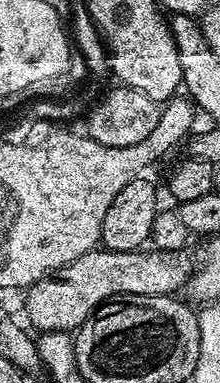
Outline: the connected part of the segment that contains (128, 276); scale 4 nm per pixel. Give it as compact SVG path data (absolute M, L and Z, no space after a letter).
M97 248L78 256L70 264L66 264L60 270L53 270L42 280L38 280L32 286L27 287L24 298L24 306L28 309L28 318L37 326L40 332L75 332L80 325L92 313L103 306L106 302L111 302L113 298L121 297L125 294L130 296L158 296L159 294L175 295L185 289L186 283L194 273L192 258L188 255L187 249L183 250L157 250L155 248L141 248L130 252L114 252Z

